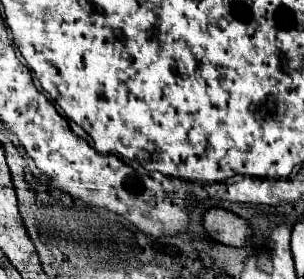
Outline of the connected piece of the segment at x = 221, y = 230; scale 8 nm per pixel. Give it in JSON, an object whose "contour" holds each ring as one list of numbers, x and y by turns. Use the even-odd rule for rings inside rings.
{"contour":[[208,209,202,217,202,227,208,237,222,245,242,247,250,237,246,221,226,209]]}

